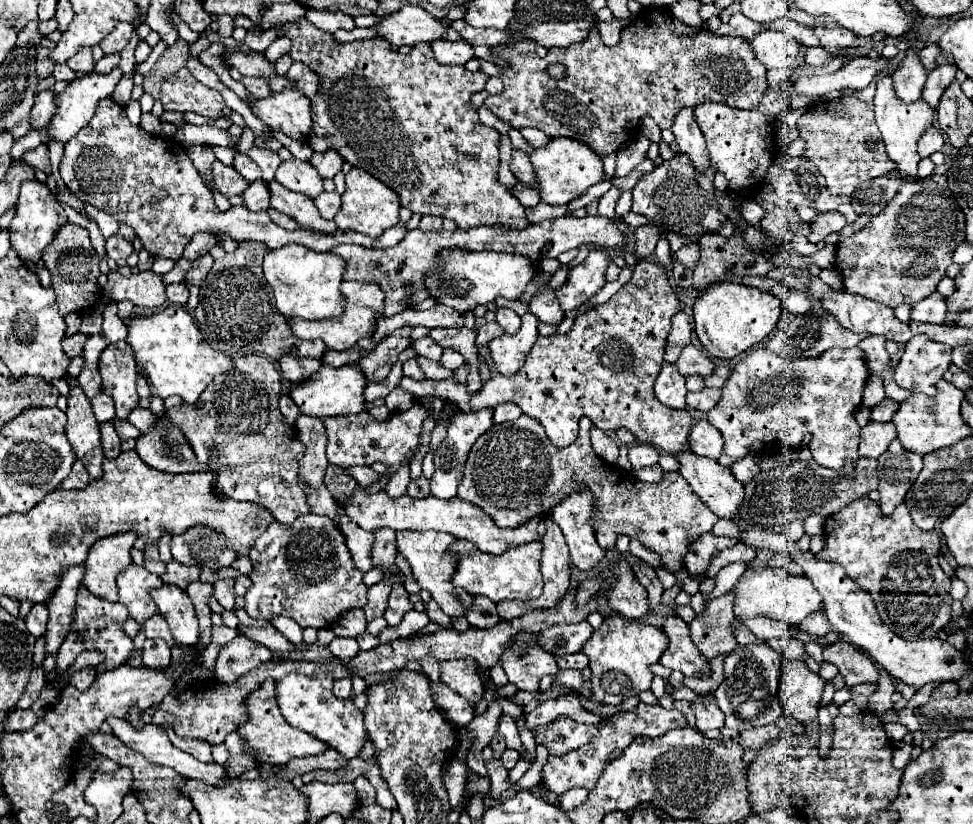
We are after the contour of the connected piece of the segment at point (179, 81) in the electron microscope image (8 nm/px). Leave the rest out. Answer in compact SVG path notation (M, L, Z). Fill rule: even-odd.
M187 68L169 76L161 86L161 102L165 110L189 110L205 118L223 116L223 100L215 88L195 80Z

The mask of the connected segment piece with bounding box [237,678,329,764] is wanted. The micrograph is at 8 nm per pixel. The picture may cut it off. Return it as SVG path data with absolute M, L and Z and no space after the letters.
M269 678L245 698L245 704L249 710L249 720L237 728L239 736L247 744L245 752L249 752L257 762L267 762L267 764L287 764L291 758L305 758L305 756L325 752L329 748L327 744L321 744L321 740L317 740L315 736L309 736L287 724L287 720L281 716L281 712L277 708L277 700L273 696L273 684L275 684L275 680Z

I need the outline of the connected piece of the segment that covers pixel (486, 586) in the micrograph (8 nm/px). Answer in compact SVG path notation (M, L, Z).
M459 540L457 544L451 544L449 548L457 556L457 566L453 574L453 584L465 588L469 594L477 596L487 596L493 602L501 602L507 598L537 598L543 588L543 578L541 578L541 542L531 542L531 544L521 544L521 546L511 546L505 554L493 556L481 552L475 544L469 544L467 540Z

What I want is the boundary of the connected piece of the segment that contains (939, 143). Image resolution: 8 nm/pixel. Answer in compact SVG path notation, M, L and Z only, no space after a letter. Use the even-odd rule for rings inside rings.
M929 126L919 138L919 154L921 154L921 158L931 156L933 152L939 152L943 148L943 144L945 144L945 140L943 140L941 130L935 128L935 126Z

